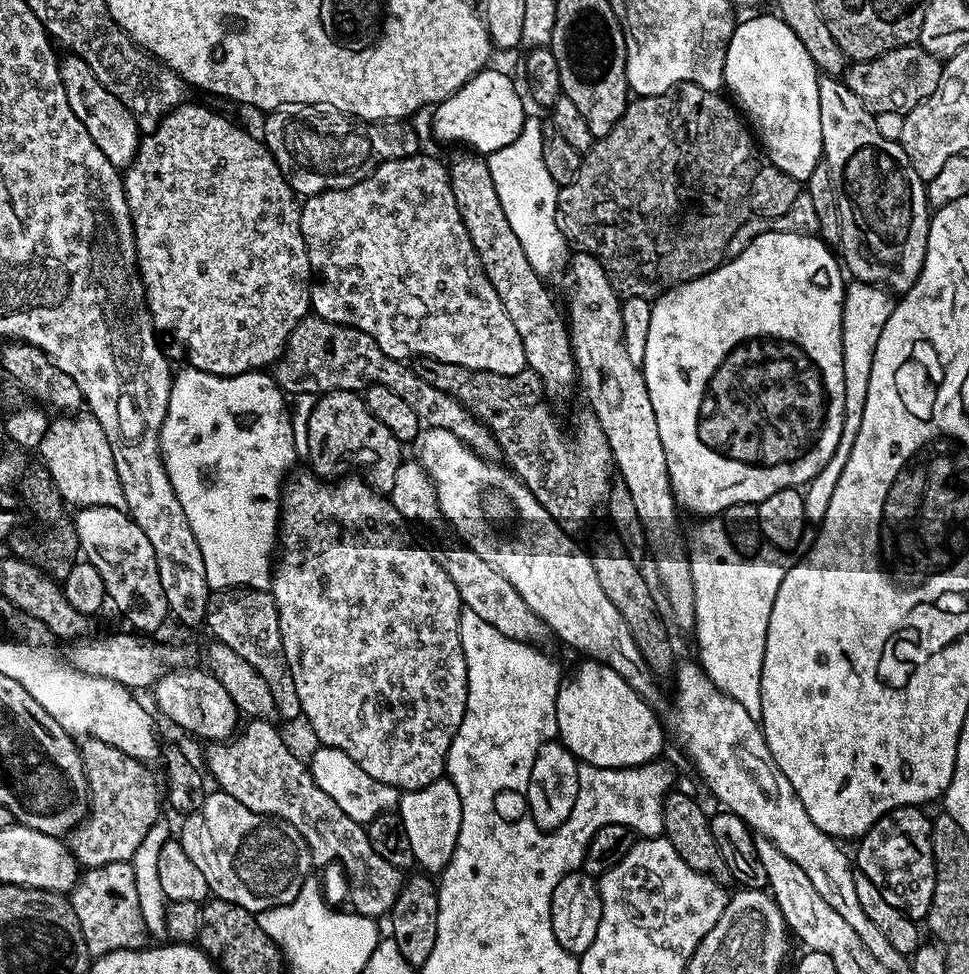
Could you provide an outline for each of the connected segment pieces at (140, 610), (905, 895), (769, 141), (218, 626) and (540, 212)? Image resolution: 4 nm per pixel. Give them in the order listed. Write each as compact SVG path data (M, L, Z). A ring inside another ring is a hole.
M89 505L81 507L75 513L77 542L83 559L88 561L98 570L105 583L107 599L113 604L130 623L131 627L140 634L156 634L164 624L164 619L169 619L170 613L166 594L162 594L162 582L158 578L158 564L154 558L154 546L150 546L150 538L142 534L142 530L132 521L131 515L125 509L114 509L109 505Z
M920 806L895 808L859 837L860 849L854 852L855 867L882 893L882 898L917 922L927 917L934 898L934 854L932 820Z
M776 14L752 16L730 36L731 32L728 49L722 52L725 86L736 95L739 111L746 117L763 155L768 155L767 163L786 170L790 178L807 182L824 154L819 110L822 76L814 58L810 58L798 34Z
M226 588L216 590L208 597L208 605L204 611L204 624L213 632L219 643L230 646L234 654L238 654L262 678L266 680L266 686L274 694L276 711L288 720L300 720L302 713L298 702L298 690L294 686L292 668L288 665L288 659L282 646L280 637L280 619L276 603L271 591L263 588Z
M532 126L525 127L523 135L512 145L506 146L487 157L490 174L493 175L498 199L506 212L511 229L518 236L530 266L541 278L549 278L555 272L565 271L570 260L569 241L560 230L556 218L557 184L550 178L543 162L543 140L545 133Z

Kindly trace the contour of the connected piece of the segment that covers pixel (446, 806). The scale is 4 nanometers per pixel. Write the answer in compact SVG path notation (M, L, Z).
M441 778L430 782L430 786L415 788L413 792L404 792L398 805L398 813L402 826L405 827L406 835L410 838L410 847L413 850L415 863L419 867L424 867L421 869L428 874L443 872L458 846L458 830L462 826L462 798L458 798L458 790L452 785L452 781Z

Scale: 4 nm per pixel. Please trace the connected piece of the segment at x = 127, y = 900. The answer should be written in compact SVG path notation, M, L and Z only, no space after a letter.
M110 862L106 866L87 869L70 893L72 909L78 918L78 926L82 926L82 938L86 938L89 957L145 947L148 928L144 925L140 888L136 885L136 872L132 866L128 862Z

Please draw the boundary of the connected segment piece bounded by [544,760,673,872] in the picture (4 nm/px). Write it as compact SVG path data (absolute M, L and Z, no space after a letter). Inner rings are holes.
M655 760L626 768L604 768L579 763L577 801L570 810L570 818L549 833L548 839L544 841L544 852L560 852L560 864L568 864L568 872L572 872L583 865L576 860L576 856L585 858L590 838L603 825L626 825L642 838L661 835L664 831L662 805L673 787L672 774L661 762Z

